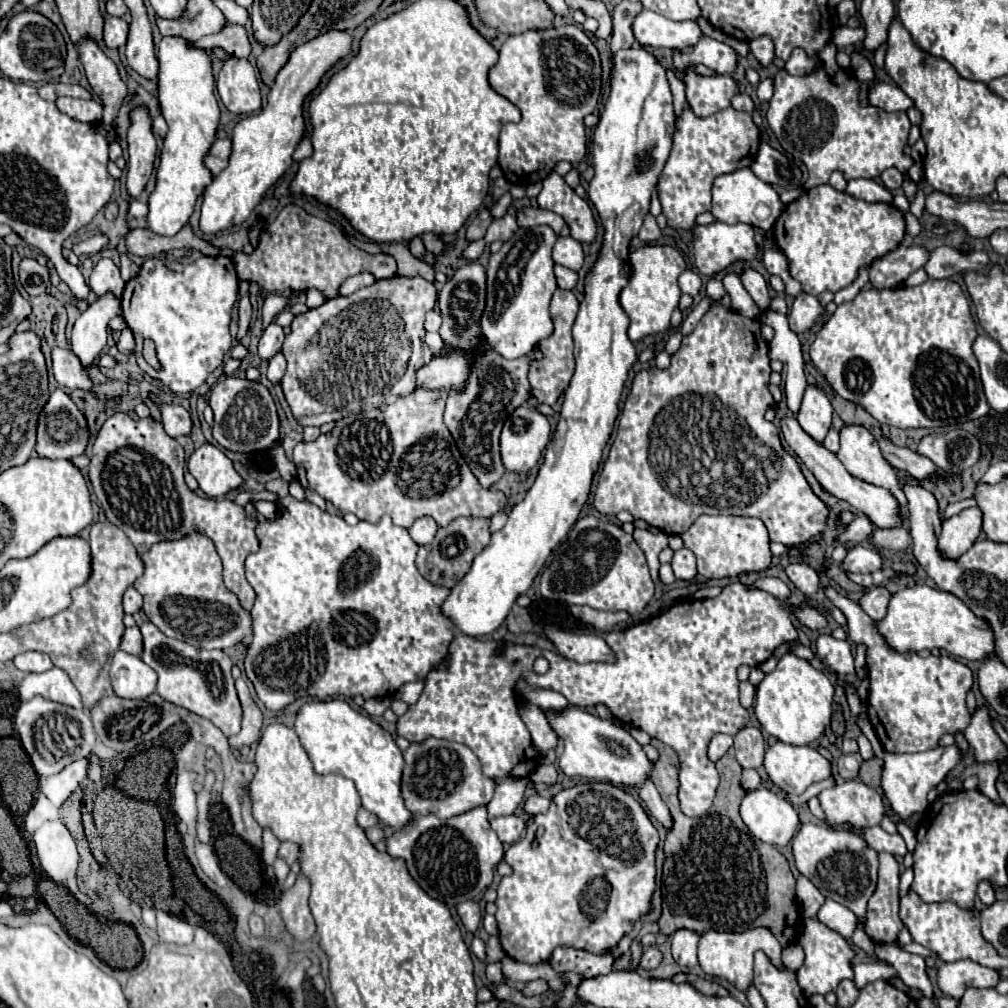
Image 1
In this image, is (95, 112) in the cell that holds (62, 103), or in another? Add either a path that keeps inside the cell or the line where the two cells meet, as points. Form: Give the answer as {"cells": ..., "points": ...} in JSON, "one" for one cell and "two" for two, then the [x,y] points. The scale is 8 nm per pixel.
{"cells":"one","points":[[75,111]]}

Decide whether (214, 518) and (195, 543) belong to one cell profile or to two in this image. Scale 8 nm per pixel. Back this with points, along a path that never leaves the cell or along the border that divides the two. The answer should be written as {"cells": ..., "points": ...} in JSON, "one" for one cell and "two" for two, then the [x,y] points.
{"cells":"two","points":[[142,554],[146,553],[156,542],[172,541],[193,533],[205,534],[208,538],[212,539],[222,559],[223,581],[227,588]]}

